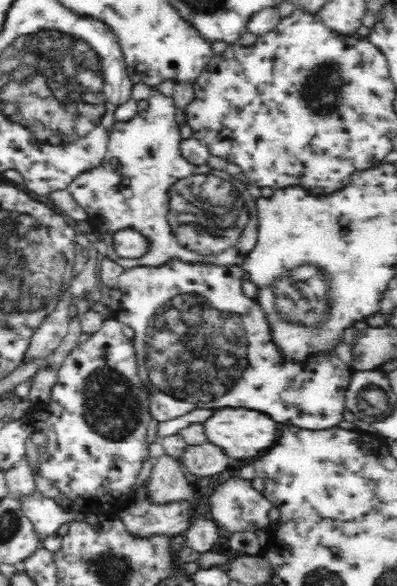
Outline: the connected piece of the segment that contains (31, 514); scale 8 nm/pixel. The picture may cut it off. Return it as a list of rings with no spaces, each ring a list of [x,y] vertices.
[[[34,490],[32,494],[22,497],[20,500],[24,515],[28,516],[42,540],[56,533],[61,525],[68,524],[72,520],[85,522],[89,518],[86,514],[74,510],[64,510],[62,506],[58,505],[58,502],[54,502],[52,498],[44,496],[38,490]]]

